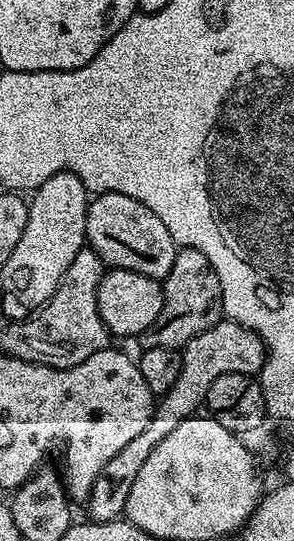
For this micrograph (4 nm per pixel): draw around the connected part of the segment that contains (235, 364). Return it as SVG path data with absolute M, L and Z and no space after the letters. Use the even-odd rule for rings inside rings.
M224 318L183 345L181 355L183 358L181 370L171 389L156 403L149 426L145 426L145 430L141 430L141 434L137 434L137 438L133 438L129 446L124 446L121 454L110 460L103 473L95 479L91 498L85 504L85 508L91 511L92 521L109 522L120 519L126 513L129 490L133 490L133 481L144 465L145 458L153 454L153 450L163 438L169 438L169 434L177 430L181 421L196 415L204 407L209 386L213 386L213 382L221 378L221 374L230 372L255 376L263 371L263 364L269 353L267 345L253 330Z

